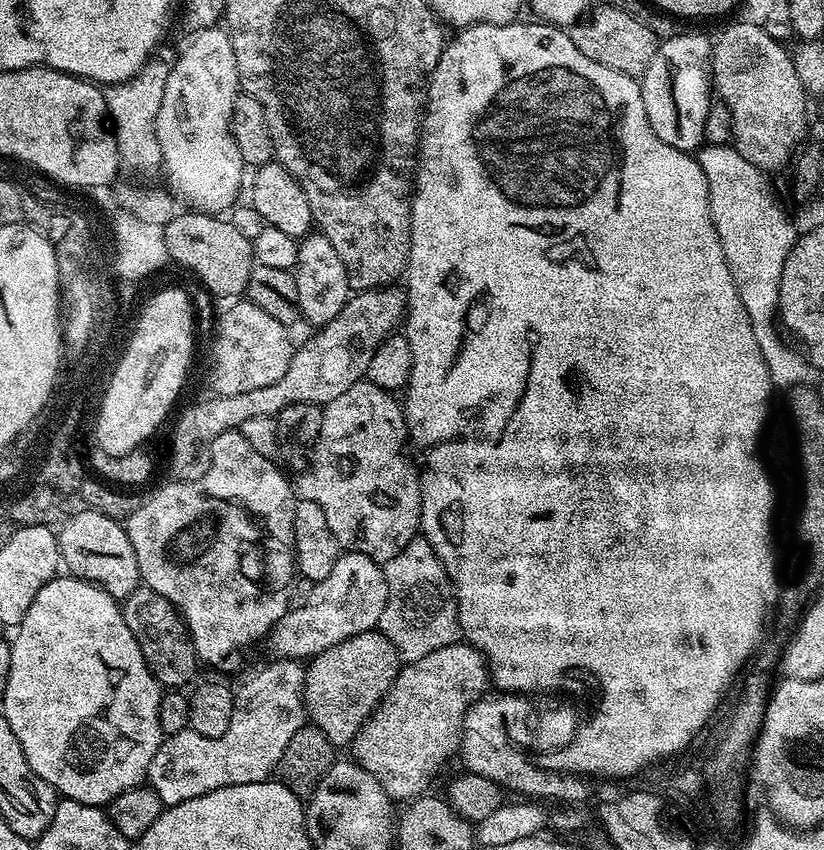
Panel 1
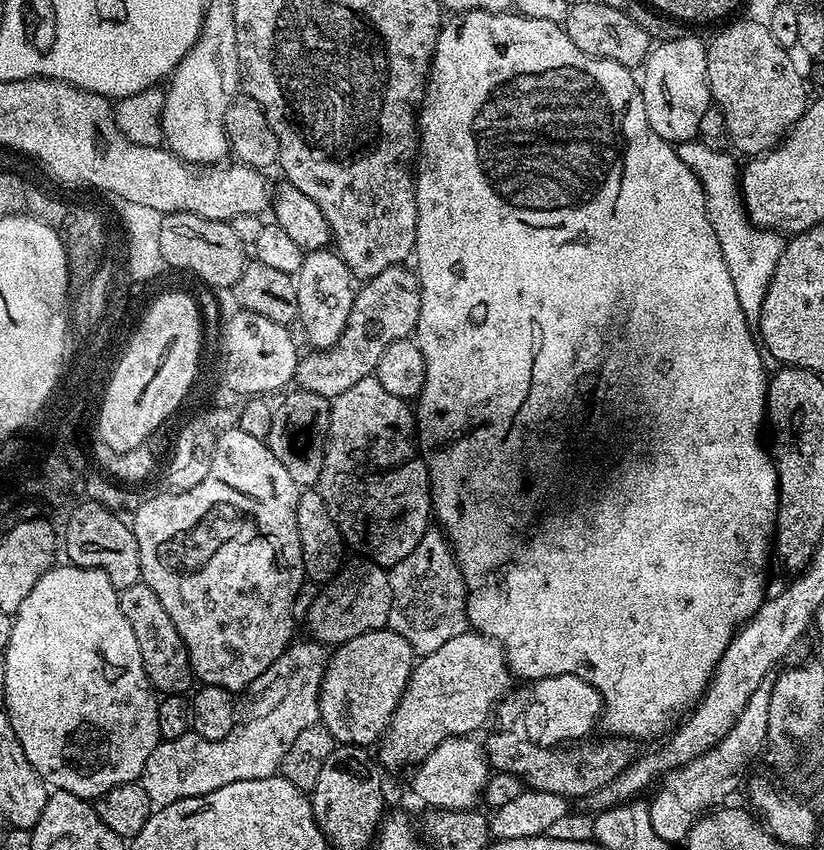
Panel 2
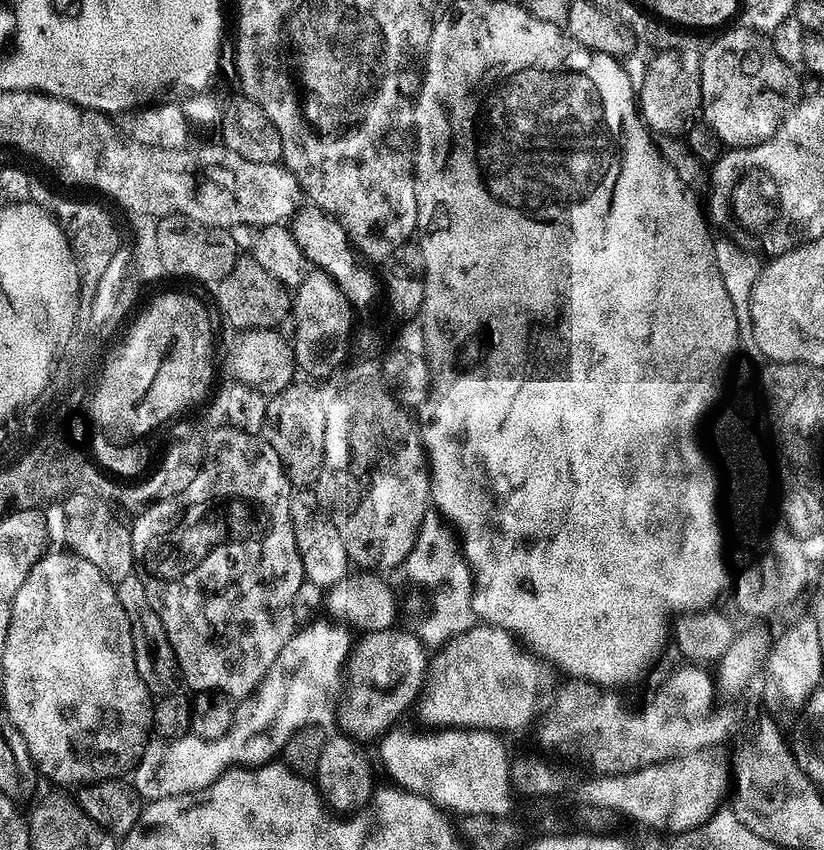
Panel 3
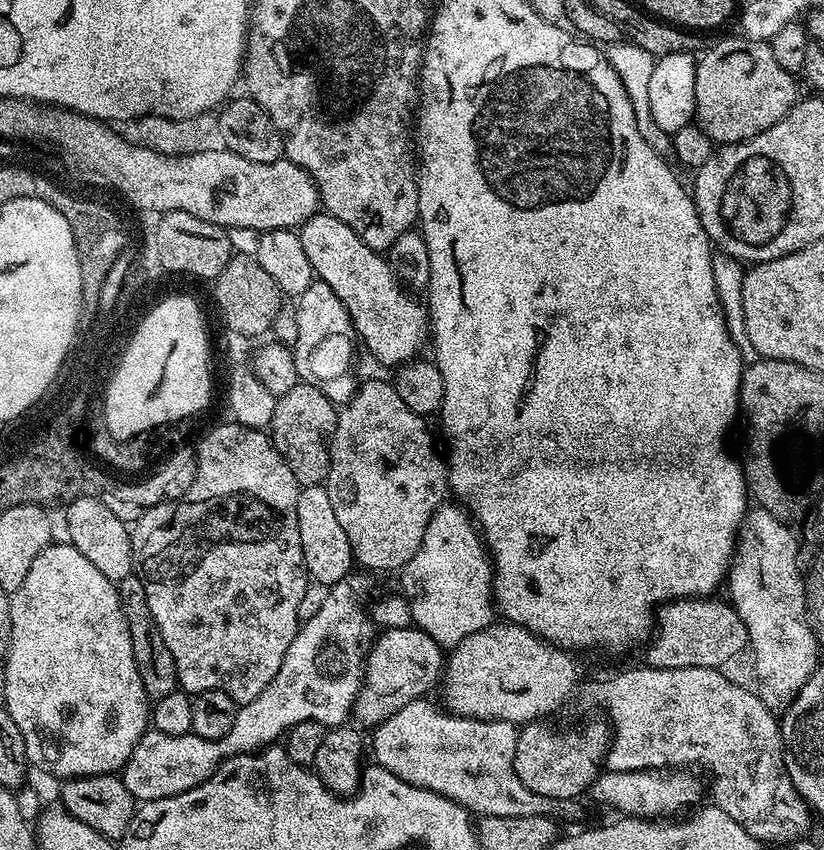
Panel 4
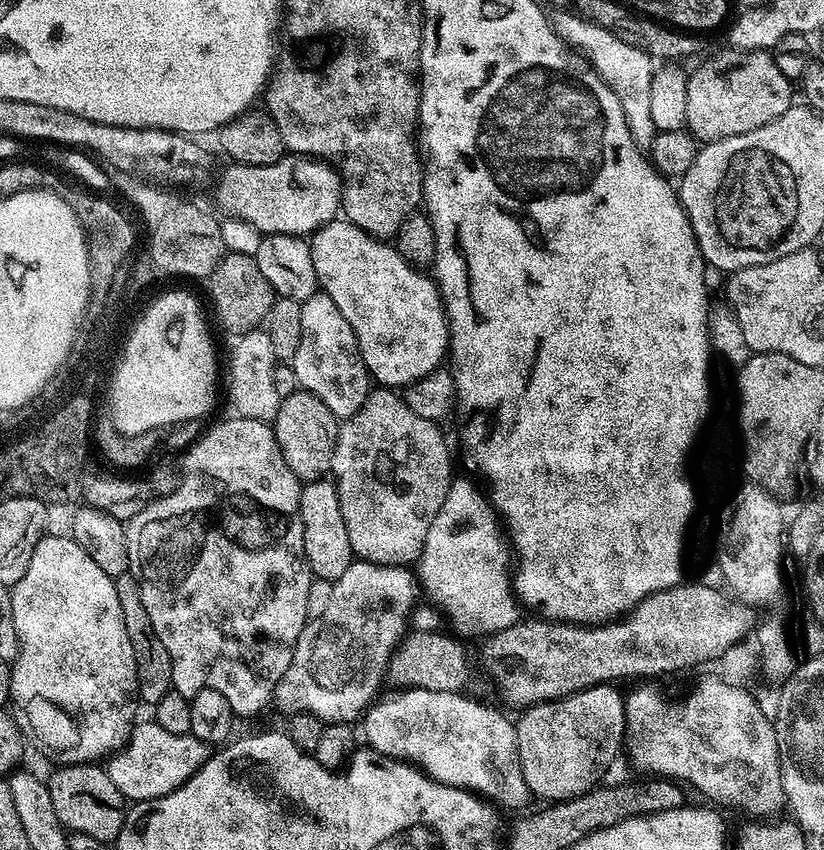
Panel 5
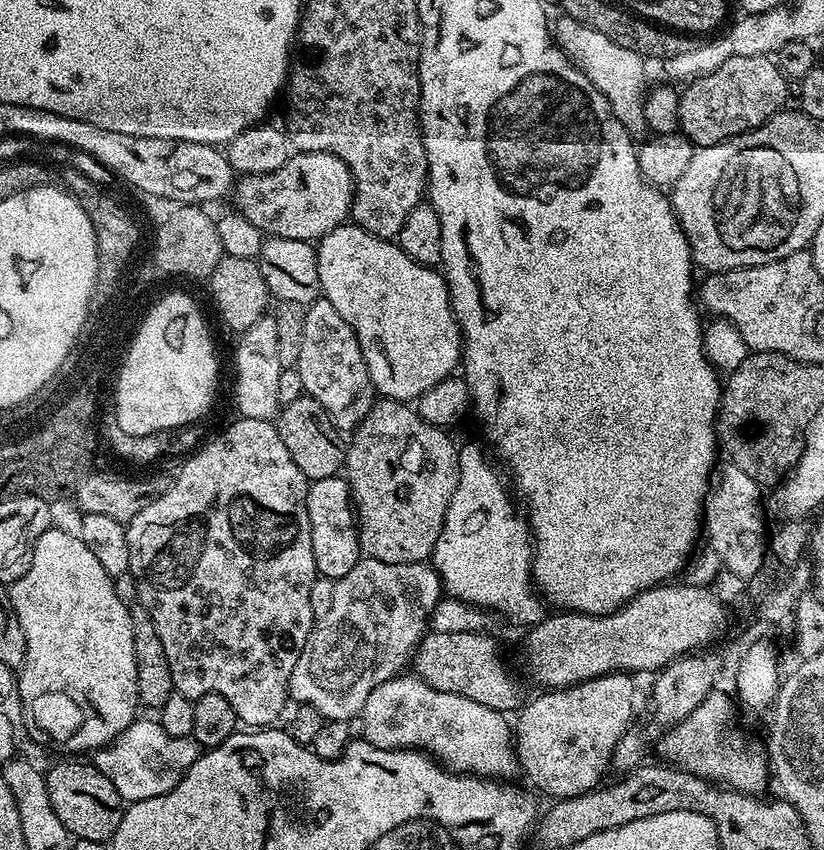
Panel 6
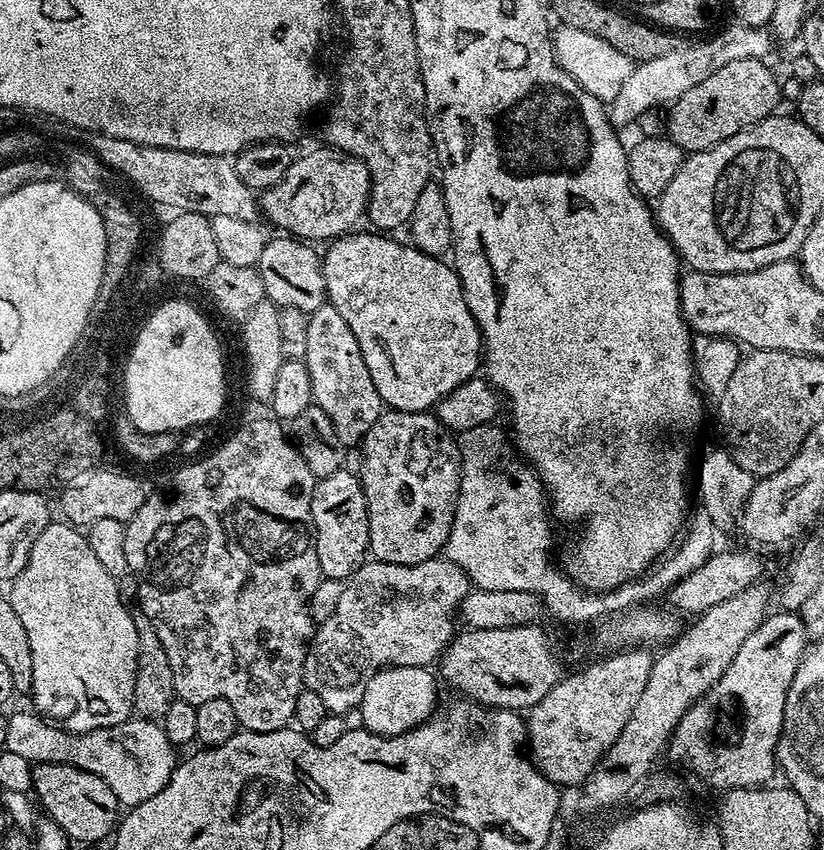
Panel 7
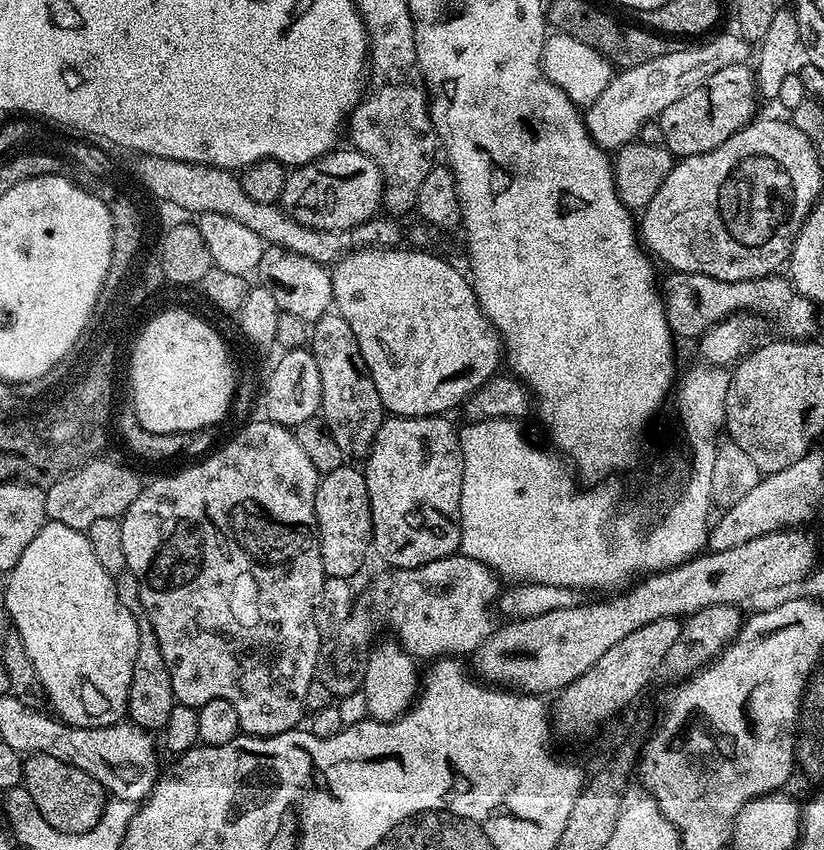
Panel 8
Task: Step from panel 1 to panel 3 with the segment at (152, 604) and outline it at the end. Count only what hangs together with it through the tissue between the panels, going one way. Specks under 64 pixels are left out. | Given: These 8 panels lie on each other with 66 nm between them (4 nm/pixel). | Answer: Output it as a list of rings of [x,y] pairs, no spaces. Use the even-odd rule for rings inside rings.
[[[133,574],[127,576],[121,584],[115,585],[115,590],[118,602],[122,606],[122,610],[126,610],[126,618],[130,622],[138,678],[142,678],[146,690],[153,698],[169,696],[182,684],[179,662],[170,638],[166,634],[166,626],[162,626],[162,618],[158,618],[158,614],[154,614],[154,610],[150,606],[150,598],[146,598],[146,586],[142,586],[140,577]]]

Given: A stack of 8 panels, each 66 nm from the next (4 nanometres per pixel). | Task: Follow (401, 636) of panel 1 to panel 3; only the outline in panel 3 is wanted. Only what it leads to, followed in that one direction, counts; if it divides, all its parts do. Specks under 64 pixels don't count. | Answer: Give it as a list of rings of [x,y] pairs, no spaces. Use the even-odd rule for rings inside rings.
[[[429,510],[427,514],[422,518],[422,526],[418,530],[418,538],[414,542],[414,546],[410,550],[410,554],[406,554],[404,561],[400,563],[398,569],[398,575],[400,575],[400,584],[404,587],[404,596],[402,592],[402,620],[406,625],[408,631],[418,637],[421,642],[426,646],[443,646],[447,640],[453,640],[458,634],[462,634],[466,630],[470,630],[474,623],[474,617],[472,614],[472,570],[468,567],[468,561],[464,559],[464,549],[458,539],[457,533],[453,531],[451,527],[446,523],[443,516],[435,510]]]

